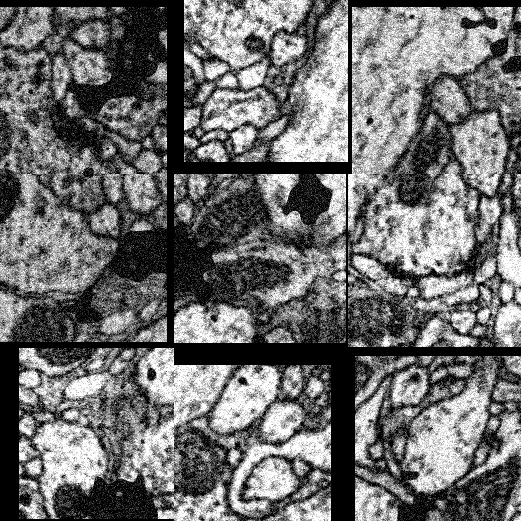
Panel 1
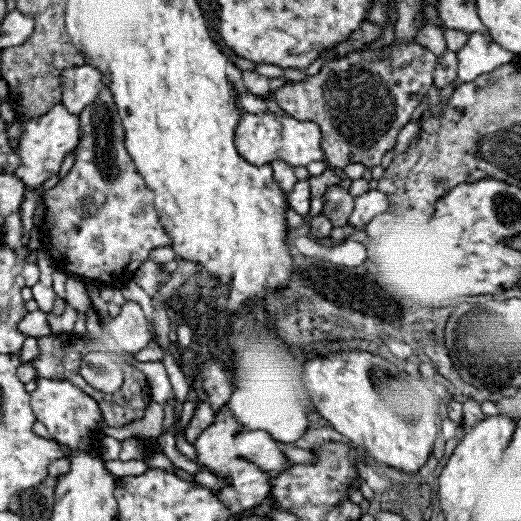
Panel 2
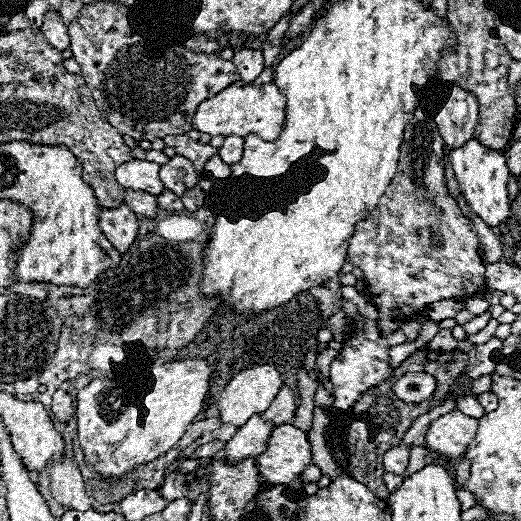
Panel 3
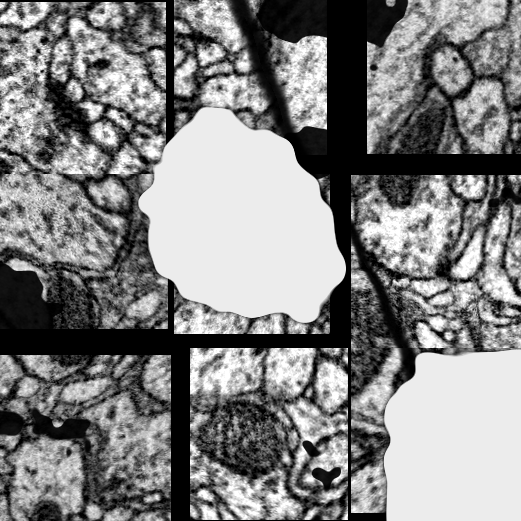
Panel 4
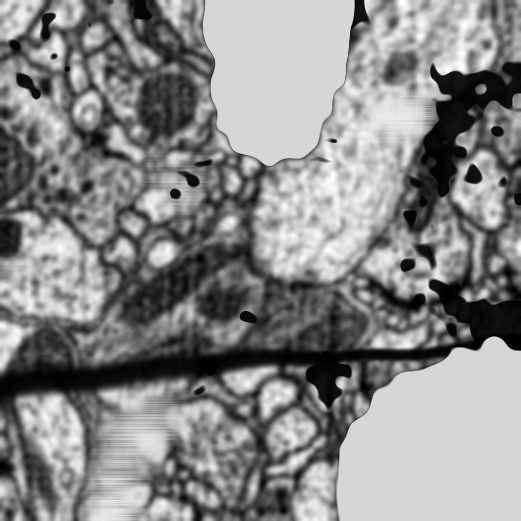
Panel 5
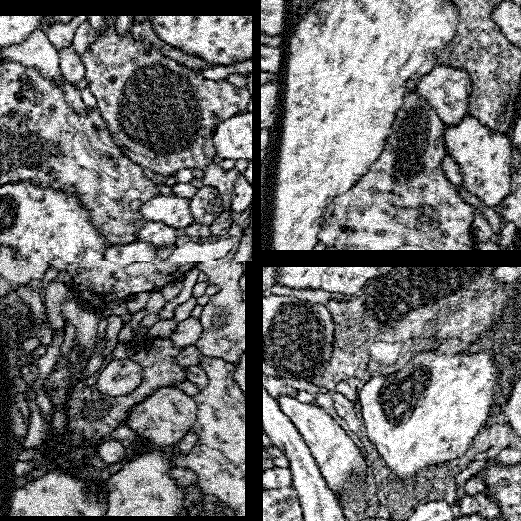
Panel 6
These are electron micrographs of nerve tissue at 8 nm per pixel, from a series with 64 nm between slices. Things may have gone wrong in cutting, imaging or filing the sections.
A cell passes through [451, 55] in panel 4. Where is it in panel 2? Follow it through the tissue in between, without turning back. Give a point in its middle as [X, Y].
[88, 83]

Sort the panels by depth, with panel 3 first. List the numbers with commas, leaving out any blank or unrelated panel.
3, 6, 2, 5, 1, 4

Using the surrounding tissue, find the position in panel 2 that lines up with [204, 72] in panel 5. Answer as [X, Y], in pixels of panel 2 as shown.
[320, 69]

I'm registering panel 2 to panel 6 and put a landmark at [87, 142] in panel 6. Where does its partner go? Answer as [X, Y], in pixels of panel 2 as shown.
[429, 139]

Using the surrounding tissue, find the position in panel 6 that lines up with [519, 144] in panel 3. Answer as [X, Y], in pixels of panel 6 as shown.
[520, 127]

